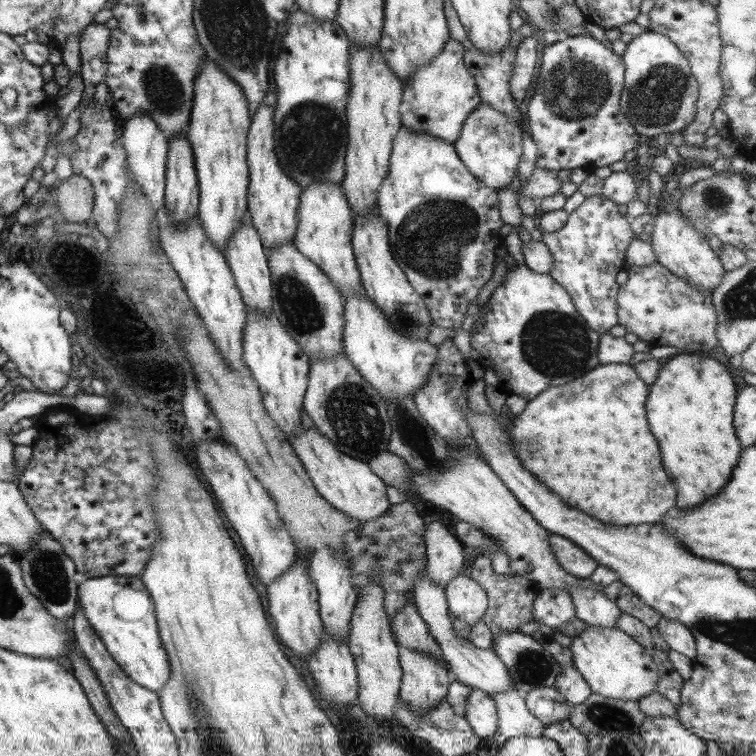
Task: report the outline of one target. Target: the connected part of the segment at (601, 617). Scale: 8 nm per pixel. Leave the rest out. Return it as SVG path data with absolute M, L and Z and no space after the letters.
M572 589L570 598L575 604L576 618L589 626L617 627L618 619L623 612L604 595L604 592Z

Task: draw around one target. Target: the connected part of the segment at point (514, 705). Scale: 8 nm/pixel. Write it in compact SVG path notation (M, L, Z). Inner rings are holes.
M516 689L499 692L492 698L498 709L498 734L504 734L506 738L543 736L545 725L528 710L525 697Z

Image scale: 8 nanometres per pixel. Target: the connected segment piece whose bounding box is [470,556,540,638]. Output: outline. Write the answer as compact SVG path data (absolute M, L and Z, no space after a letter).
M479 556L474 560L474 568L472 568L470 576L486 592L489 607L483 616L483 621L491 630L493 638L503 632L518 631L522 624L526 624L527 621L533 621L534 601L536 601L540 589L532 580L522 576L514 576L511 573L496 573L491 566L491 558L486 556Z

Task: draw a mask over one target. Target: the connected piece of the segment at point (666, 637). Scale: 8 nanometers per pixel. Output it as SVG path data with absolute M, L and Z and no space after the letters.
M662 617L658 621L657 628L662 640L672 650L676 650L676 652L680 652L680 654L694 660L696 657L695 636L685 624Z

